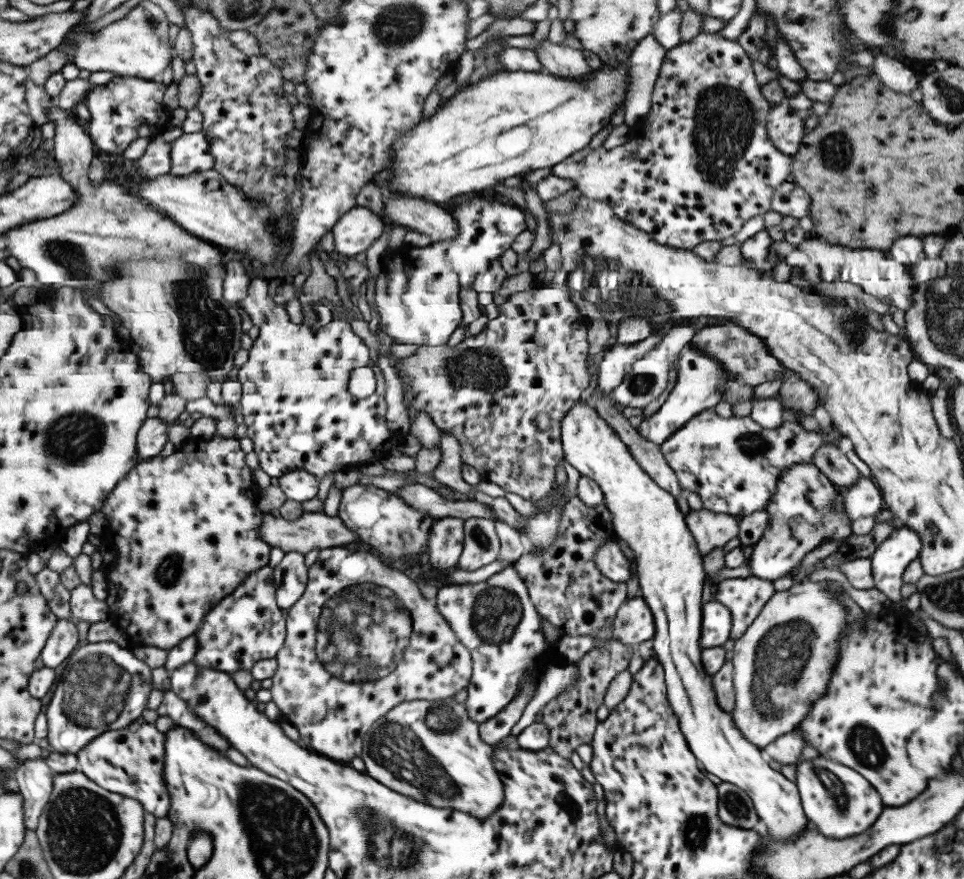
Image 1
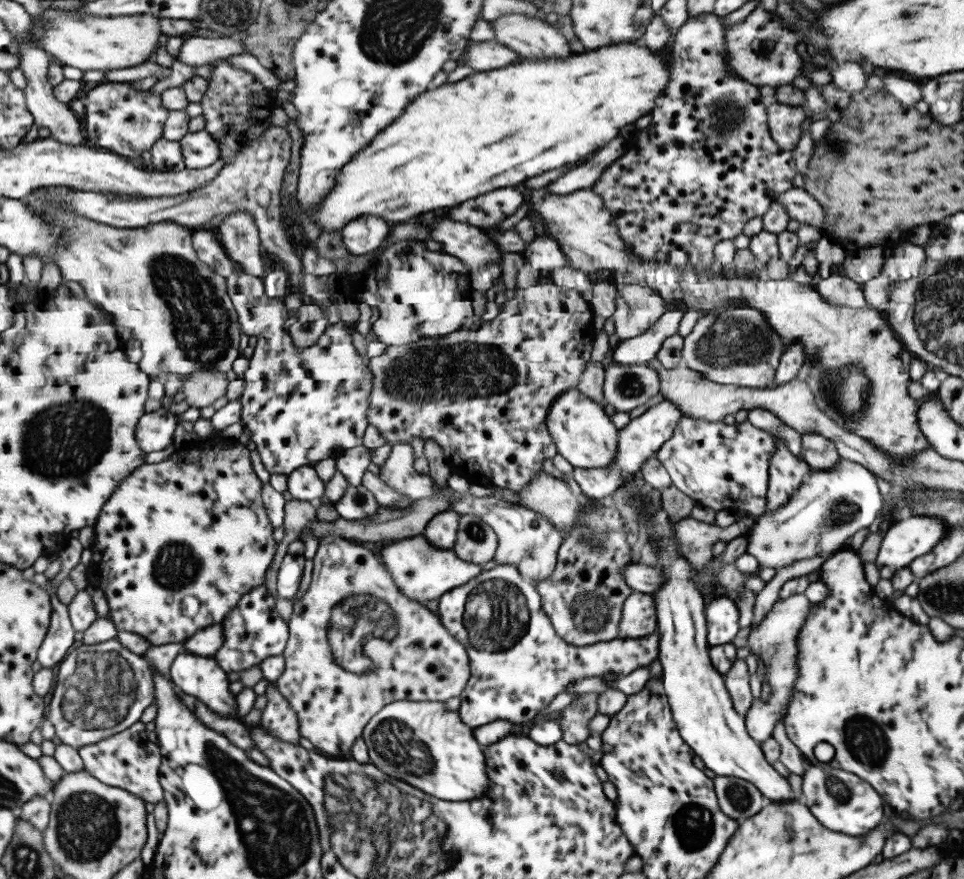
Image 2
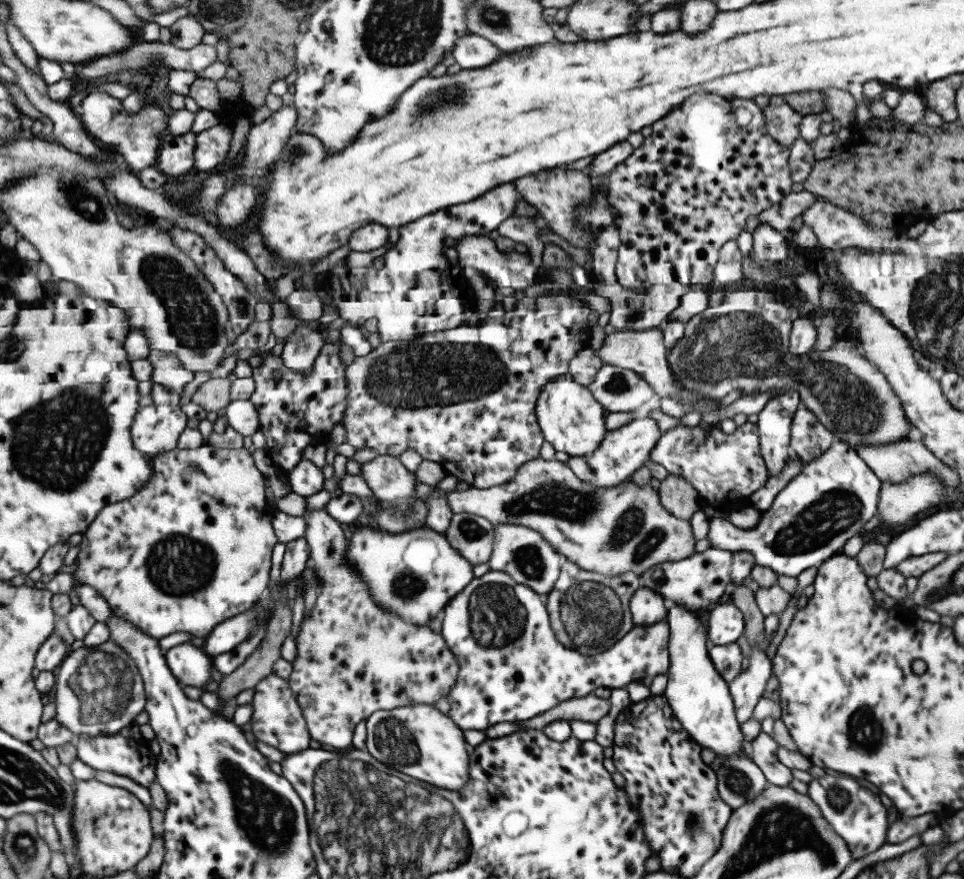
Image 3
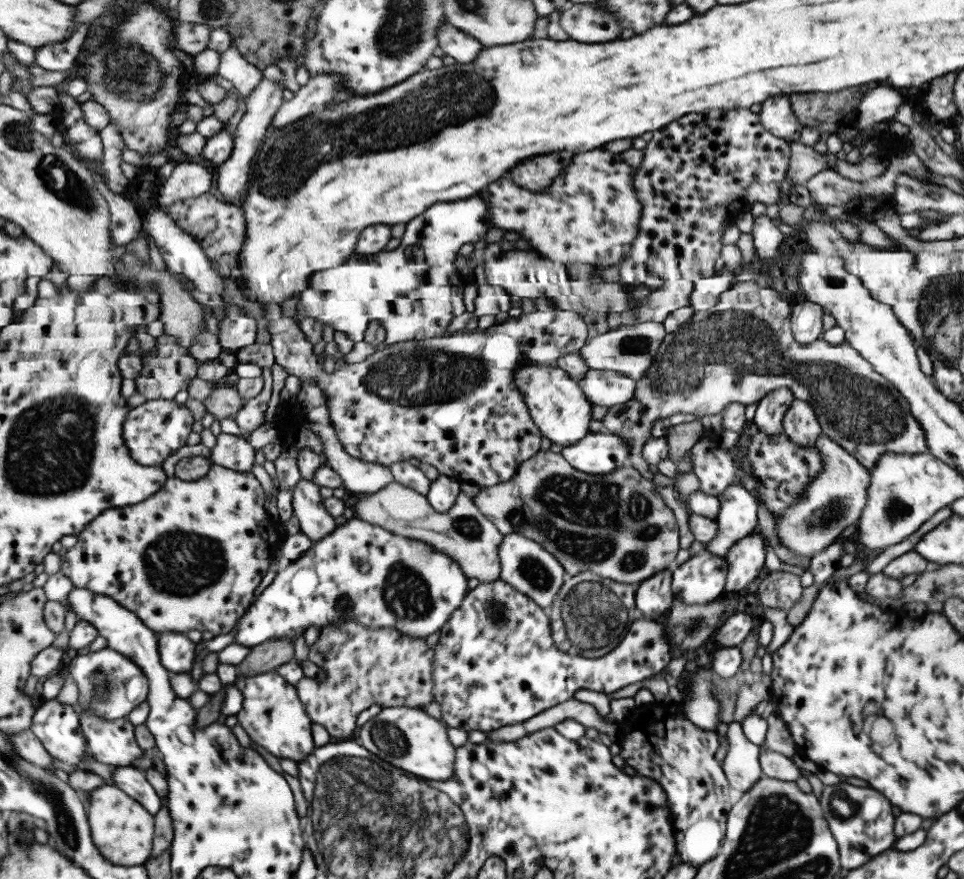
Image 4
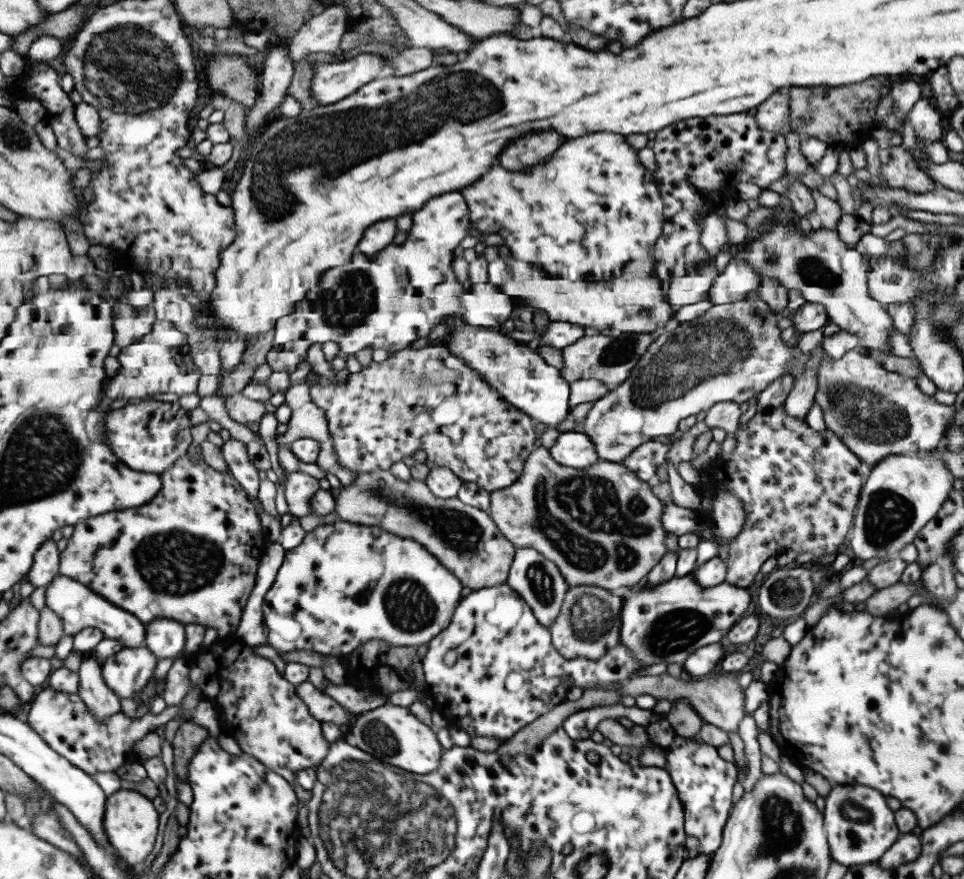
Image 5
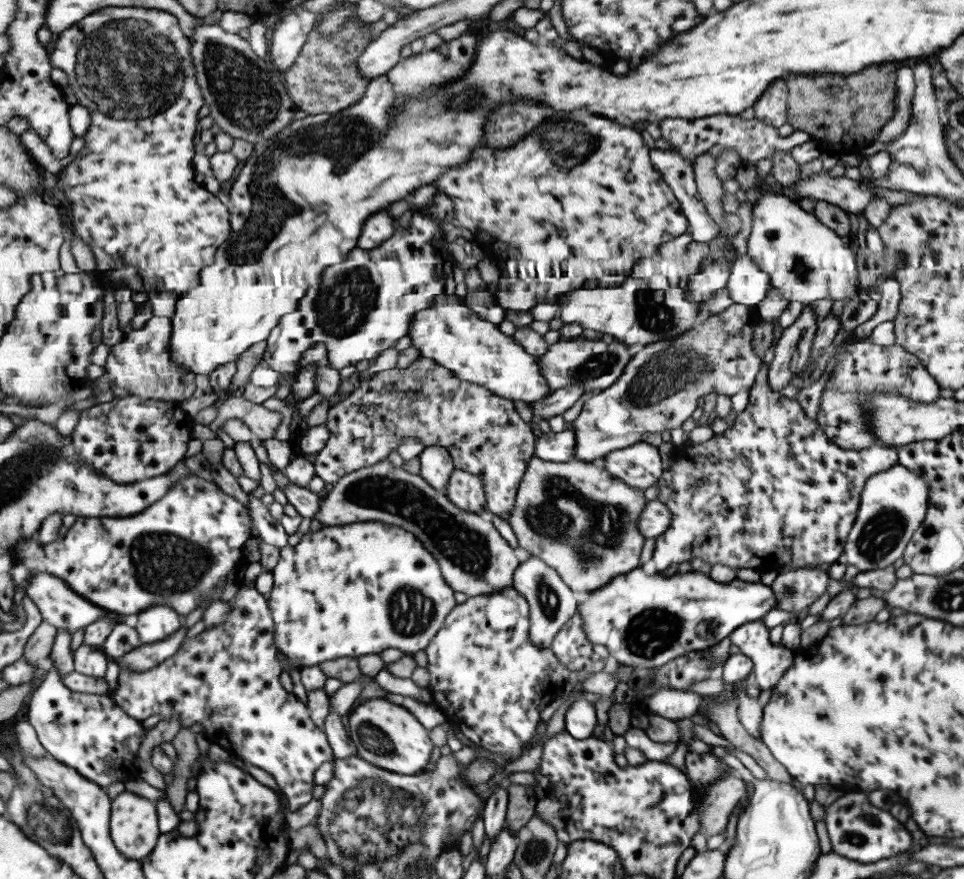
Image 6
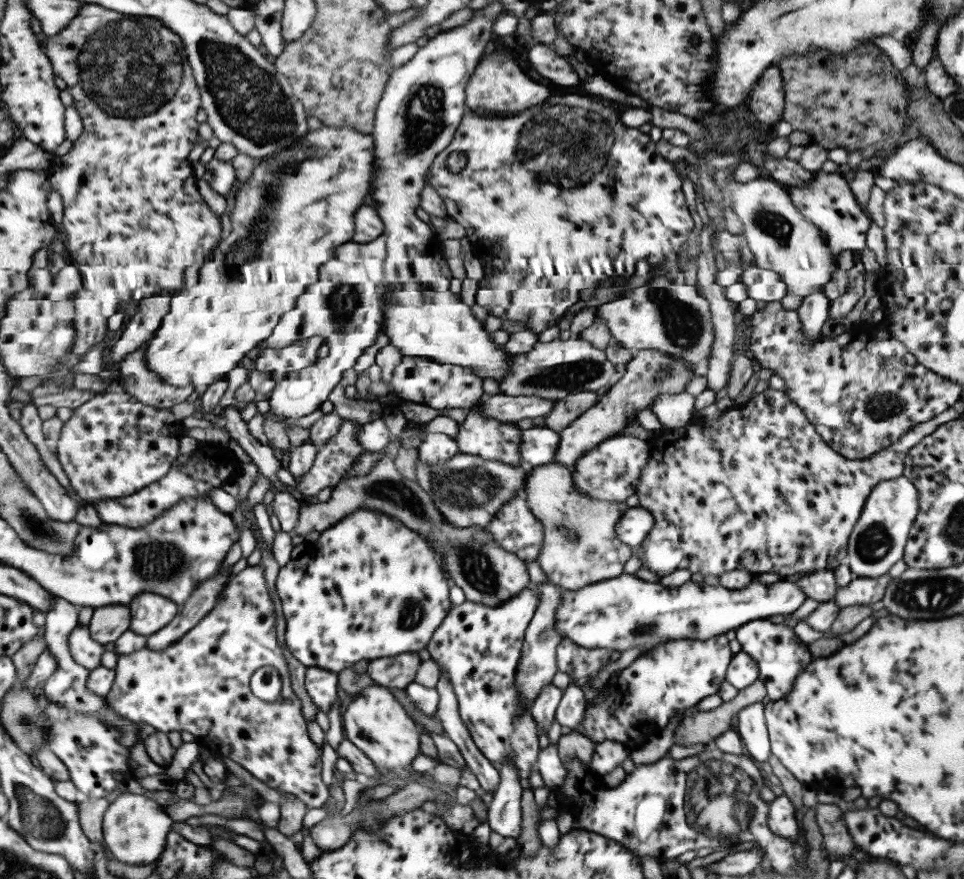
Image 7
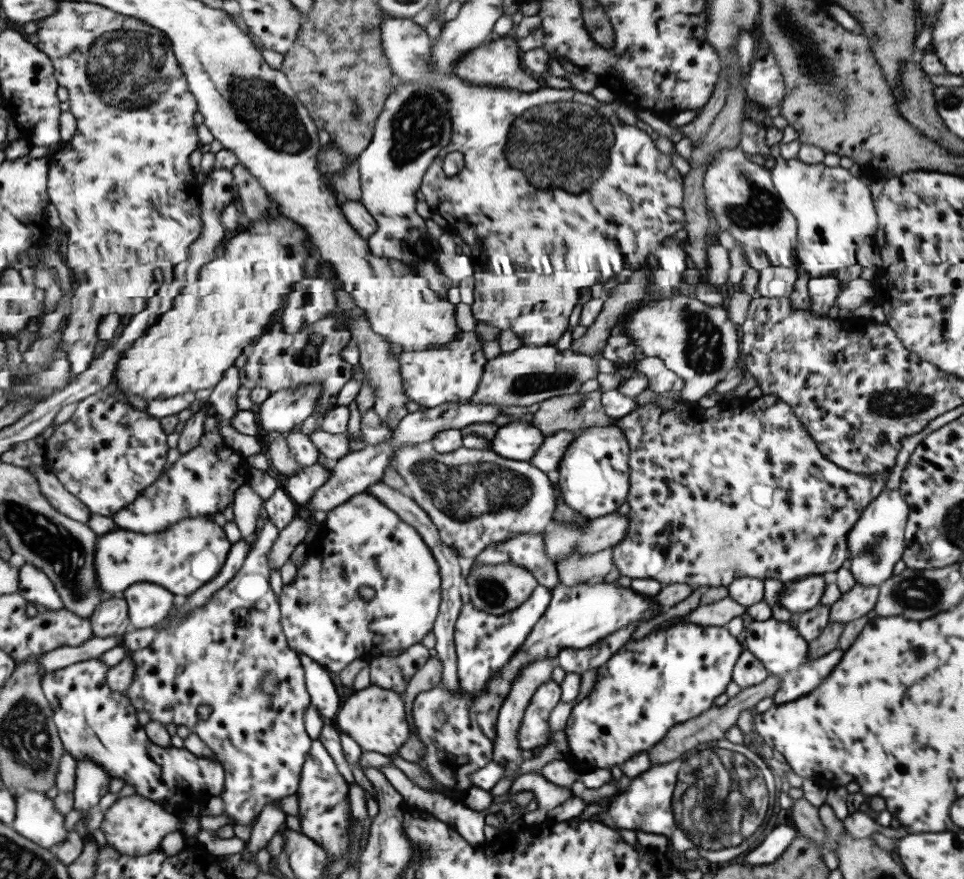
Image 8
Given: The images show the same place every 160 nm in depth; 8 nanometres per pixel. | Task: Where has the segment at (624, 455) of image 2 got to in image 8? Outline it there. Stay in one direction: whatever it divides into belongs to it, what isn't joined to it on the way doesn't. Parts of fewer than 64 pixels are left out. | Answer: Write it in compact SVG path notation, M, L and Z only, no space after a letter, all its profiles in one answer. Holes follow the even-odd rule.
M513 421L497 428L490 440L490 450L513 461L529 461L543 440L544 433L524 421Z

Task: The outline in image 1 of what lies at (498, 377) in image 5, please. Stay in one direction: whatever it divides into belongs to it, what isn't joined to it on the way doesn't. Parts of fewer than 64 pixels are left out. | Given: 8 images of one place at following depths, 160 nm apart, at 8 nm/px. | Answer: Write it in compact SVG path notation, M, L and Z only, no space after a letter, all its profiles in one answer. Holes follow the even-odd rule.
M578 401L564 414L560 420L560 441L563 460L577 470L580 476L595 481L604 494L602 502L610 512L618 541L624 540L633 552L634 559L631 562L638 580L639 596L651 611L654 620L652 651L664 672L667 702L678 718L679 730L691 754L701 762L705 772L717 776L723 782L737 785L750 796L765 834L769 834L777 842L797 838L808 827L809 822L803 813L796 784L779 771L771 769L761 758L761 749L745 740L734 726L730 714L718 705L712 678L703 670L698 638L702 615L701 590L707 575L702 567L702 557L697 552L692 534L686 527L684 514L677 508L674 496L659 488L641 470L615 431L586 402Z

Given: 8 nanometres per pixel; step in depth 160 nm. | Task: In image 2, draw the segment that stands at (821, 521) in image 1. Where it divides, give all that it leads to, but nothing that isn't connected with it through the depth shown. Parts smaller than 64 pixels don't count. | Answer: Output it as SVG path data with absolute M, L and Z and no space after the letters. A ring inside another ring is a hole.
M773 435L772 439L774 451L768 462L765 508L767 511L774 511L784 505L811 470L804 461L789 453L779 437Z

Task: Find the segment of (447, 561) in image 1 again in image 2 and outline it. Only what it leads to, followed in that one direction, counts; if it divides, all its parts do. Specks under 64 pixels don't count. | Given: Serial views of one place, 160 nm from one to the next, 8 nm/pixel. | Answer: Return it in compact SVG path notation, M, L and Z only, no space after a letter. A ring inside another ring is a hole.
M443 511L427 522L423 534L435 547L451 549L456 539L459 515L455 511Z

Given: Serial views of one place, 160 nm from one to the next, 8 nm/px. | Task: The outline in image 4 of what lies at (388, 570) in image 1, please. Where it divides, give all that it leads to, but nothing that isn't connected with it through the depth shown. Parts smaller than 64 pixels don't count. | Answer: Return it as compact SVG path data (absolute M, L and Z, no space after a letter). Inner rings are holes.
M300 478L290 488L292 514L298 520L299 530L313 543L337 526L322 505L318 487L313 481ZM346 600L337 603L337 610L340 616L334 620L334 624L319 628L319 637L309 647L307 660L313 664L314 671L306 674L294 685L296 695L313 723L323 726L331 740L350 740L357 730L355 726L357 714L373 704L378 704L382 708L398 706L418 708L432 701L434 652L425 645L425 639L409 638L389 627L363 626L348 616L349 606Z

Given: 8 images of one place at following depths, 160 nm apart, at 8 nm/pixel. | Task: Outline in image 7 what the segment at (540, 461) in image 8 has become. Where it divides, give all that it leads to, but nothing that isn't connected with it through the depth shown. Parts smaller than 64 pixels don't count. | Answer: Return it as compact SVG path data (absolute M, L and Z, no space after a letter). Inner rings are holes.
M641 350L624 366L623 373L616 384L602 394L597 403L580 414L569 426L558 431L559 444L555 449L553 463L571 467L588 450L595 448L601 441L621 434L628 422L635 422L638 410L649 409L659 394L681 394L685 392L688 380L695 371L687 363L663 356L657 350Z

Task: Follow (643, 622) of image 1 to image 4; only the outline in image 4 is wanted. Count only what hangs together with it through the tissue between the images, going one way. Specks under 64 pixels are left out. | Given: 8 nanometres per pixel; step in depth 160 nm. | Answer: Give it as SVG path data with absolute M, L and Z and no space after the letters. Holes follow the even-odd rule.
M672 567L660 570L637 584L634 604L642 618L655 620L671 610L673 600L671 579Z

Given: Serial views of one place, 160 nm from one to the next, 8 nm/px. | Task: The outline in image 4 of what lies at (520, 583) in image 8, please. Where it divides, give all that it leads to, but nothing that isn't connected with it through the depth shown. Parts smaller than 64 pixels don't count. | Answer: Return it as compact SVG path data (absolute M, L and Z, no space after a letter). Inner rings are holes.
M391 481L377 492L363 493L355 503L353 512L355 519L364 520L403 538L420 540L437 552L446 554L460 566L465 578L477 578L478 582L493 582L499 578L497 549L502 534L461 491L449 510L439 512L431 508L425 495Z

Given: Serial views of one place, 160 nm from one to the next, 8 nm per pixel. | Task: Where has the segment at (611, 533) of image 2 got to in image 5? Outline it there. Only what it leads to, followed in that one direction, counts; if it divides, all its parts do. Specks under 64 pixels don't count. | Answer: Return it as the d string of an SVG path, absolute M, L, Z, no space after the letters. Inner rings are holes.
M597 586L571 587L563 596L560 613L548 628L553 648L568 661L582 658L599 660L618 644L619 619L623 596Z

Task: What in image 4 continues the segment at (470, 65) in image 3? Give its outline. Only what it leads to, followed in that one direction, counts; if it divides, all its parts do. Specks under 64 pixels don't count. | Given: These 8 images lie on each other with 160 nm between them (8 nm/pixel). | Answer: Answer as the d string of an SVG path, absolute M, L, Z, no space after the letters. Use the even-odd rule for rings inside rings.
M441 23L436 28L437 47L443 54L451 56L457 63L467 64L481 50L482 44L472 36L457 30L449 23Z

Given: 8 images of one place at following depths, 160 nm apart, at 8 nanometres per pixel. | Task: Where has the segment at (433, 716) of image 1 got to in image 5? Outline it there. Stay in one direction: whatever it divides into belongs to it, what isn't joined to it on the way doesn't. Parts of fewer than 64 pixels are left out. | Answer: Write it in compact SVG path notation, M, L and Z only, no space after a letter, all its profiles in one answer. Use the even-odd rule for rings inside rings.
M387 703L356 714L349 728L344 731L342 739L377 758L379 762L389 764L391 768L414 773L415 776L423 776L435 771L442 756L436 734L427 725L421 723L408 707Z

